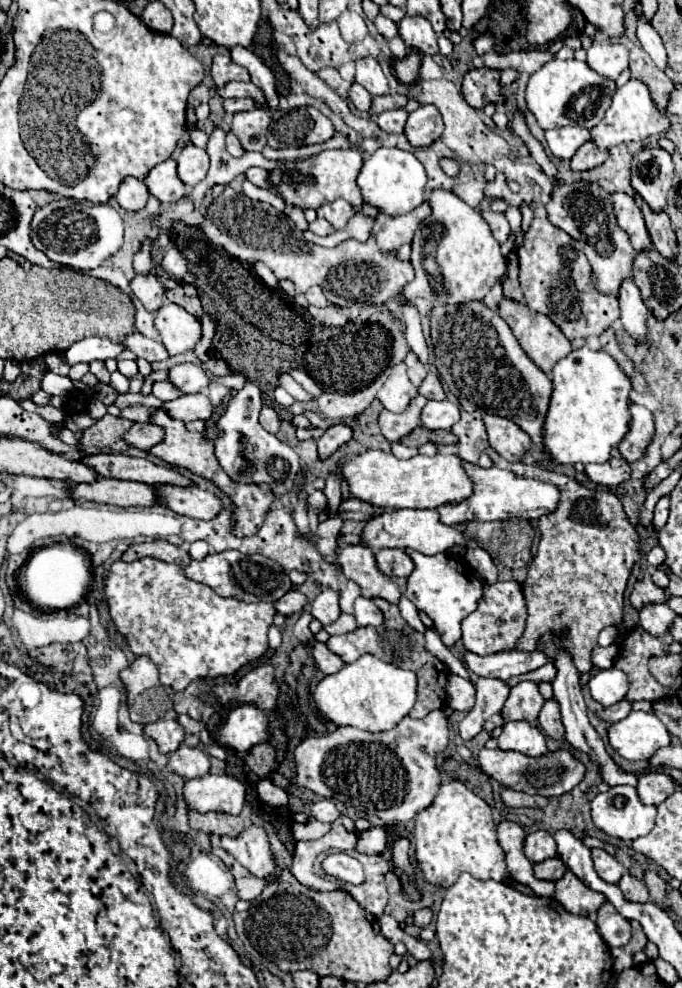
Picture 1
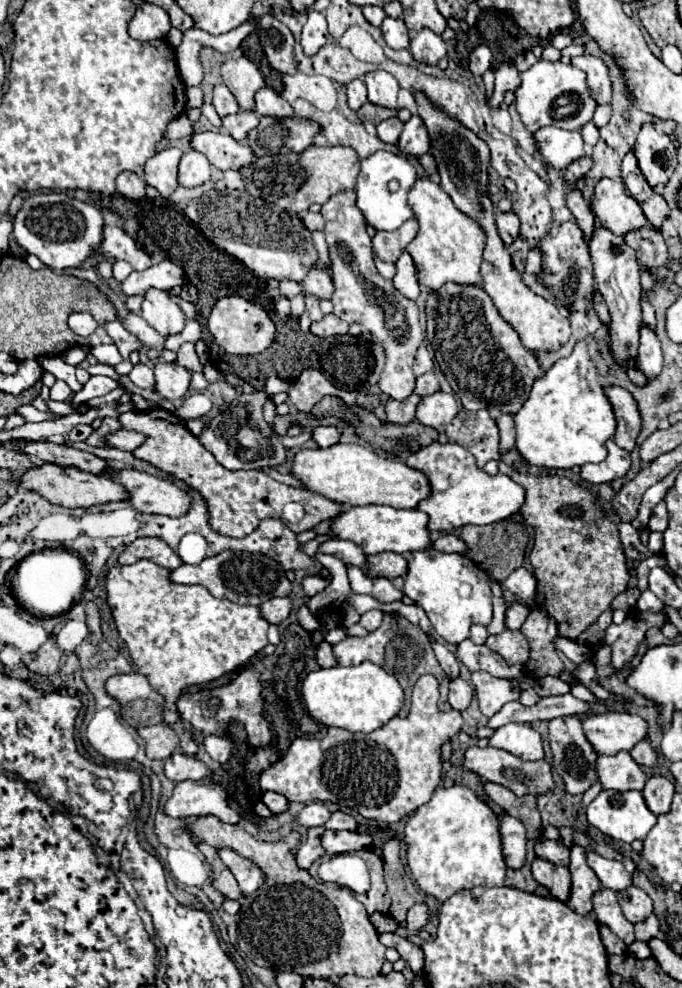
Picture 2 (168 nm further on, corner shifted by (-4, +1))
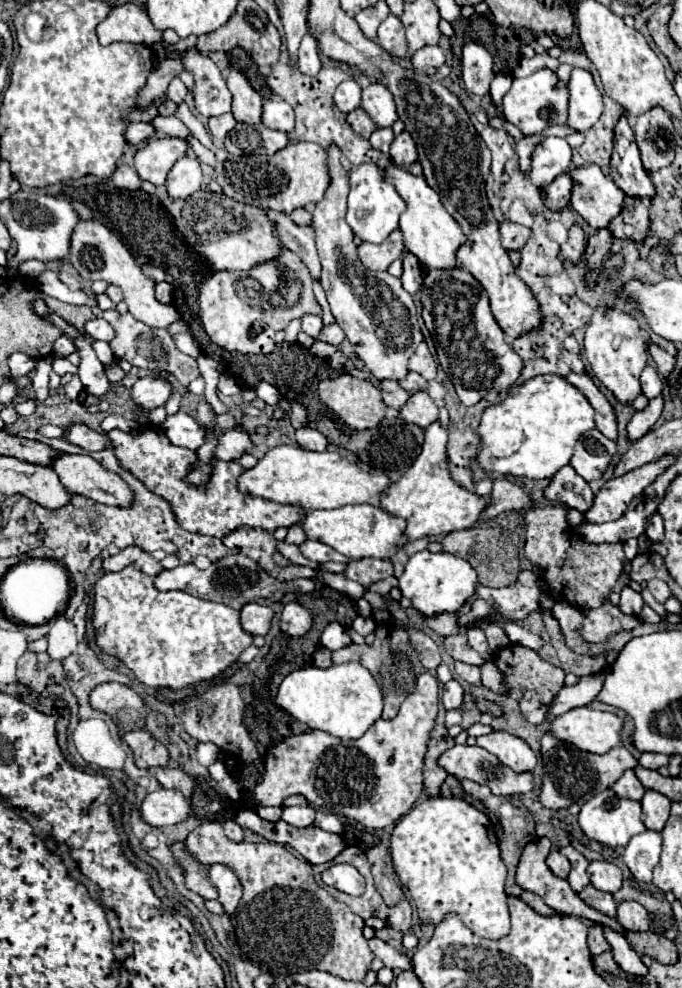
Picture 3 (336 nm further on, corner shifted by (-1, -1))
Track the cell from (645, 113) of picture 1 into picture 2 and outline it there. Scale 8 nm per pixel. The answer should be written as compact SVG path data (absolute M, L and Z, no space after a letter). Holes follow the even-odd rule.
M589 122L589 124L581 130L581 136L583 136L585 146L587 146L587 148L593 148L593 146L597 144L597 140L599 140L599 128L597 128L593 122Z

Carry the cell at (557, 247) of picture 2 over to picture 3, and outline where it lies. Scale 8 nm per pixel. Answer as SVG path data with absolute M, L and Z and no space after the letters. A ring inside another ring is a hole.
M574 224L568 232L568 240L560 246L560 256L562 260L568 260L572 264L576 264L580 258L582 258L582 252L584 252L584 246L586 246L586 236L584 236L584 230Z

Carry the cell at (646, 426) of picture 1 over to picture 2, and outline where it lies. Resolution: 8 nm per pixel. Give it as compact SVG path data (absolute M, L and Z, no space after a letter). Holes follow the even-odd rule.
M607 386L607 396L613 404L615 416L617 416L617 432L615 432L615 444L627 452L635 448L635 440L639 436L641 428L641 412L639 404L635 404L635 398L619 386Z

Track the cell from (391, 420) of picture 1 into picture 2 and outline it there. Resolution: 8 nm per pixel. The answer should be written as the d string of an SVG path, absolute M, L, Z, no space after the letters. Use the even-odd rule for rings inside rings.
M411 394L405 400L389 400L385 404L385 412L387 412L387 422L391 424L409 424L415 420L415 408L419 404L419 396Z

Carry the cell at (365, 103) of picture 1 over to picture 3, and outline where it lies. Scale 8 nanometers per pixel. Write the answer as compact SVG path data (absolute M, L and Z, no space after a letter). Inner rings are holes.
M344 80L334 92L334 104L346 114L360 106L360 96L362 96L360 86L354 80Z

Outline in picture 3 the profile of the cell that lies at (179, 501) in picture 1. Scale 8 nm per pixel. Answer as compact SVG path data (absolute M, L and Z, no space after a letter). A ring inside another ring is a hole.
M60 454L60 458L52 462L52 470L56 470L60 482L64 482L64 488L70 494L80 494L80 496L92 498L94 502L102 502L108 506L124 506L124 508L128 508L134 500L132 490L118 474L106 470L102 464L98 464L94 458L86 454Z

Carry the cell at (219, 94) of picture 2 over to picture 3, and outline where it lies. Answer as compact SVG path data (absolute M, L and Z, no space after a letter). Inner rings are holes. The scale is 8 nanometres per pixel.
M196 46L186 48L182 52L182 66L186 72L192 72L194 76L192 98L194 98L194 108L202 116L210 118L230 112L232 94L210 56L196 50Z

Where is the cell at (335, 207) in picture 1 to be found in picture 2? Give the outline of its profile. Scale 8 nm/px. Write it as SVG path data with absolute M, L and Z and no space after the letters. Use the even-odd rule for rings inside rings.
M355 192L335 194L321 210L325 218L325 238L331 258L331 278L335 284L333 294L333 314L353 324L359 322L365 330L381 338L387 354L387 364L379 380L379 388L393 400L405 400L415 390L413 358L423 342L423 330L419 324L417 304L401 296L391 280L379 276L373 266L373 248L367 234L367 222L355 204Z

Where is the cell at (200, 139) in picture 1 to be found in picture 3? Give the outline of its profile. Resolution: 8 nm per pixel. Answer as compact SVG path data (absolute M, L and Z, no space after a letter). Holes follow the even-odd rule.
M134 122L130 126L126 126L124 130L124 140L130 144L142 144L144 140L148 140L150 136L154 136L154 128L148 122Z

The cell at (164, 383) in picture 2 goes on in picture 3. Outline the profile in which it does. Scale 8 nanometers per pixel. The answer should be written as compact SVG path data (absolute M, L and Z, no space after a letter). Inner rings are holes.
M144 376L130 388L130 400L144 410L154 410L158 406L164 406L170 394L172 394L170 384L156 376Z

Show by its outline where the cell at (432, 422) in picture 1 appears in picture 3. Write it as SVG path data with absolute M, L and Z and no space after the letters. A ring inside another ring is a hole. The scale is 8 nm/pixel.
M416 392L408 398L408 402L398 410L400 418L406 422L418 424L420 428L426 428L438 418L438 406L426 392Z

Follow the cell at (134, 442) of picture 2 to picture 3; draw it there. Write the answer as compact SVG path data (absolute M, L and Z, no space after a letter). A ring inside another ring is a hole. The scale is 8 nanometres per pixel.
M70 424L66 428L66 434L64 438L70 442L70 444L76 444L88 452L92 450L104 450L106 444L108 444L108 438L86 428L86 424Z

